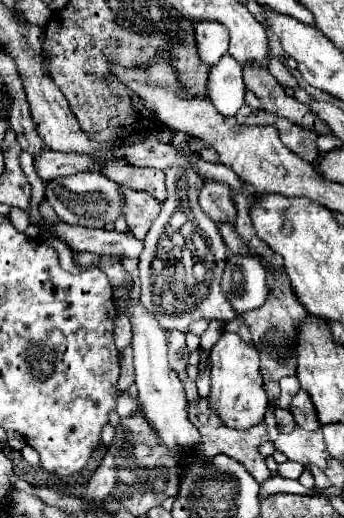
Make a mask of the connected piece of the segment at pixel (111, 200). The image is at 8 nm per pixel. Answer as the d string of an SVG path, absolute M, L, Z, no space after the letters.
M73 174L49 180L45 186L45 198L57 212L59 220L71 226L85 226L85 228L105 228L105 224L115 222L119 216L123 216L125 204L121 186L105 178L103 174Z

